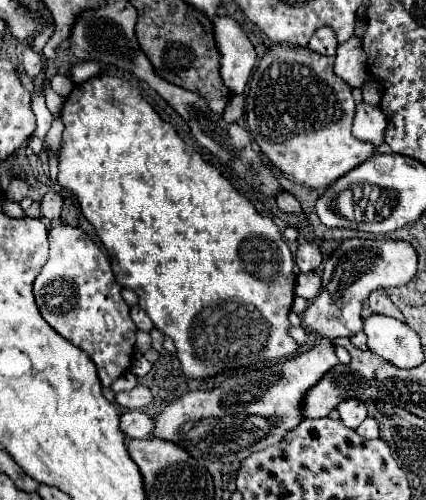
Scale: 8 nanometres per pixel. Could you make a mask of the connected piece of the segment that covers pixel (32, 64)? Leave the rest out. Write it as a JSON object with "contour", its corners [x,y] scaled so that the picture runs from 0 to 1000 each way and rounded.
{"contour":[[[63,94],[54,102],[54,134],[59,134],[59,146],[68,158],[82,158],[96,146],[96,118],[87,106],[73,102],[73,94]]]}

